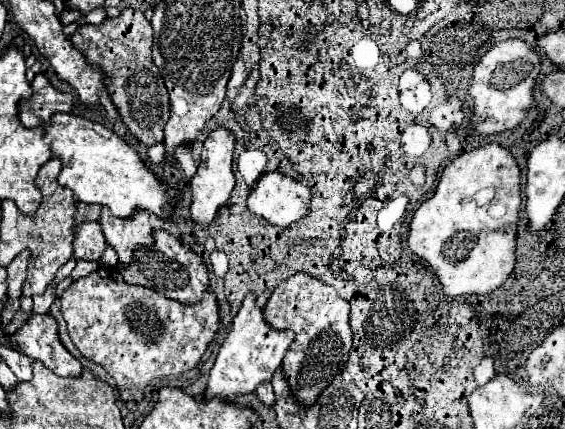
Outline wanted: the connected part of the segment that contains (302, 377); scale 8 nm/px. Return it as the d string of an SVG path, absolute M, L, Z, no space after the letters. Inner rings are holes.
M295 273L273 291L263 313L273 329L291 329L295 333L295 341L283 363L283 373L293 395L303 405L313 405L319 393L347 365L349 349L353 345L353 333L347 317L349 301L339 297L331 285L307 273Z

